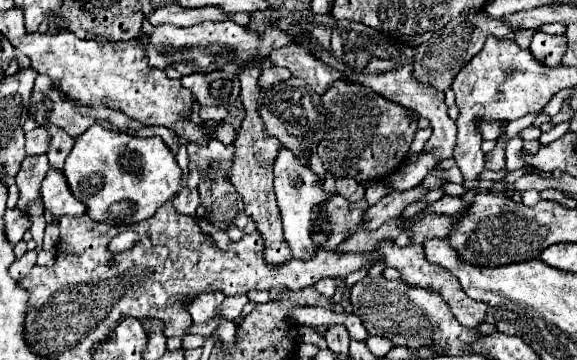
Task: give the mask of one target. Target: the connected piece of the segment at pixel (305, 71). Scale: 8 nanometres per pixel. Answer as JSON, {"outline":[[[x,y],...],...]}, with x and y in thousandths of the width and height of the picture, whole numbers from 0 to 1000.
{"outline":[[[516,122],[475,133],[468,144],[464,167],[471,183],[492,183],[513,217],[530,222],[530,233],[541,239],[541,250],[548,261],[562,261],[562,250],[568,250],[568,239],[575,239],[582,222],[596,217],[586,194],[562,183],[562,172],[555,172],[551,161],[541,161],[541,150],[534,150],[534,139],[527,139]]]}

